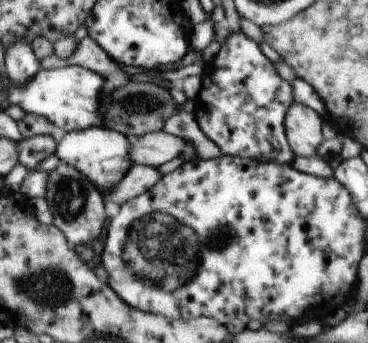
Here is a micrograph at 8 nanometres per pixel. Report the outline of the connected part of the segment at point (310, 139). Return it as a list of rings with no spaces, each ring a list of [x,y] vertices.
[[[295,102],[287,110],[285,125],[295,157],[307,156],[309,158],[309,156],[317,155],[317,148],[323,142],[323,136],[321,136],[323,120],[319,118],[316,110]]]

